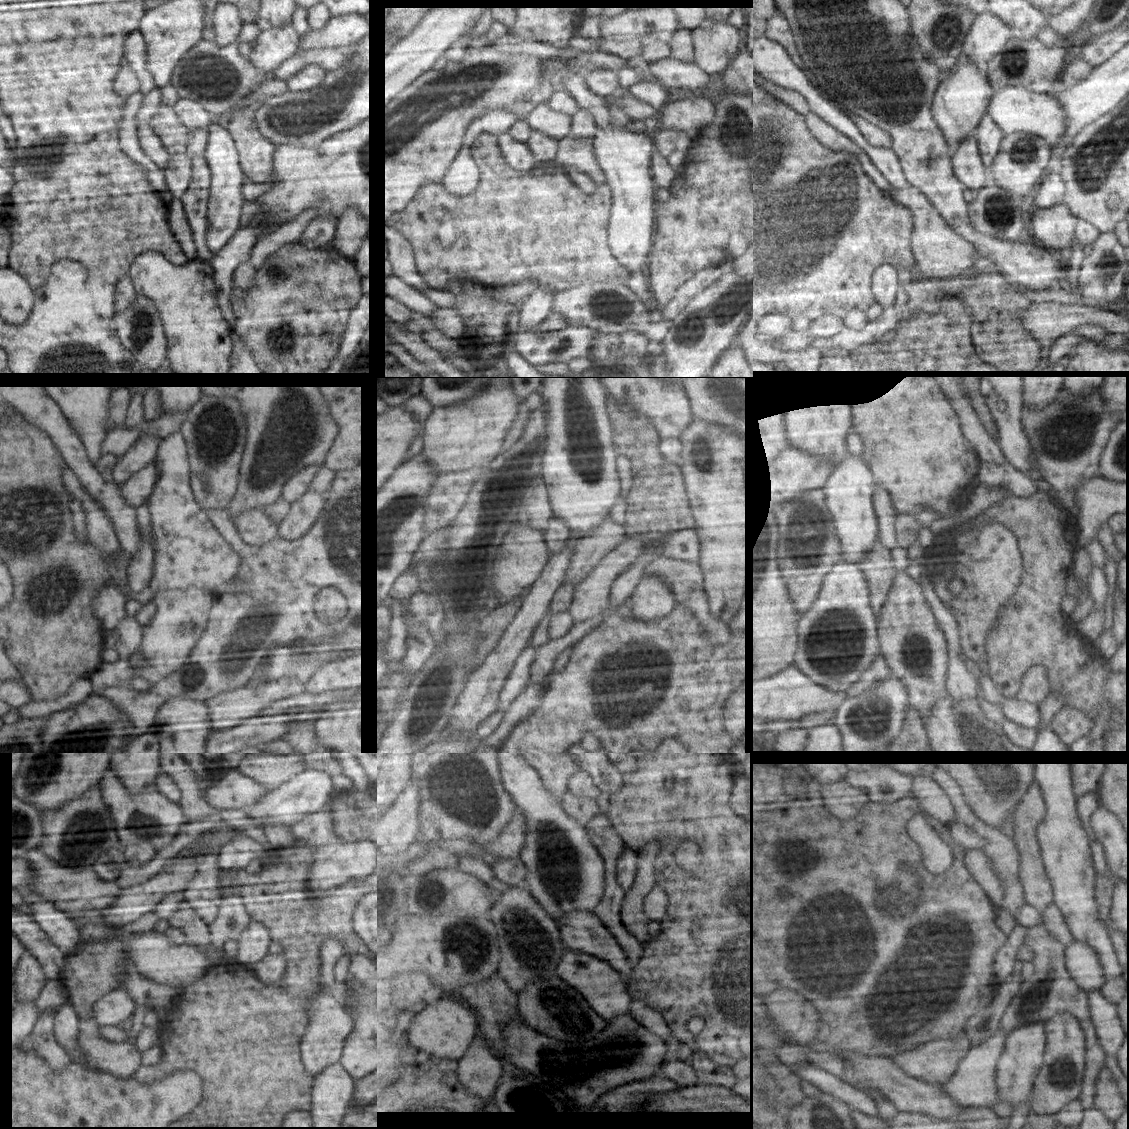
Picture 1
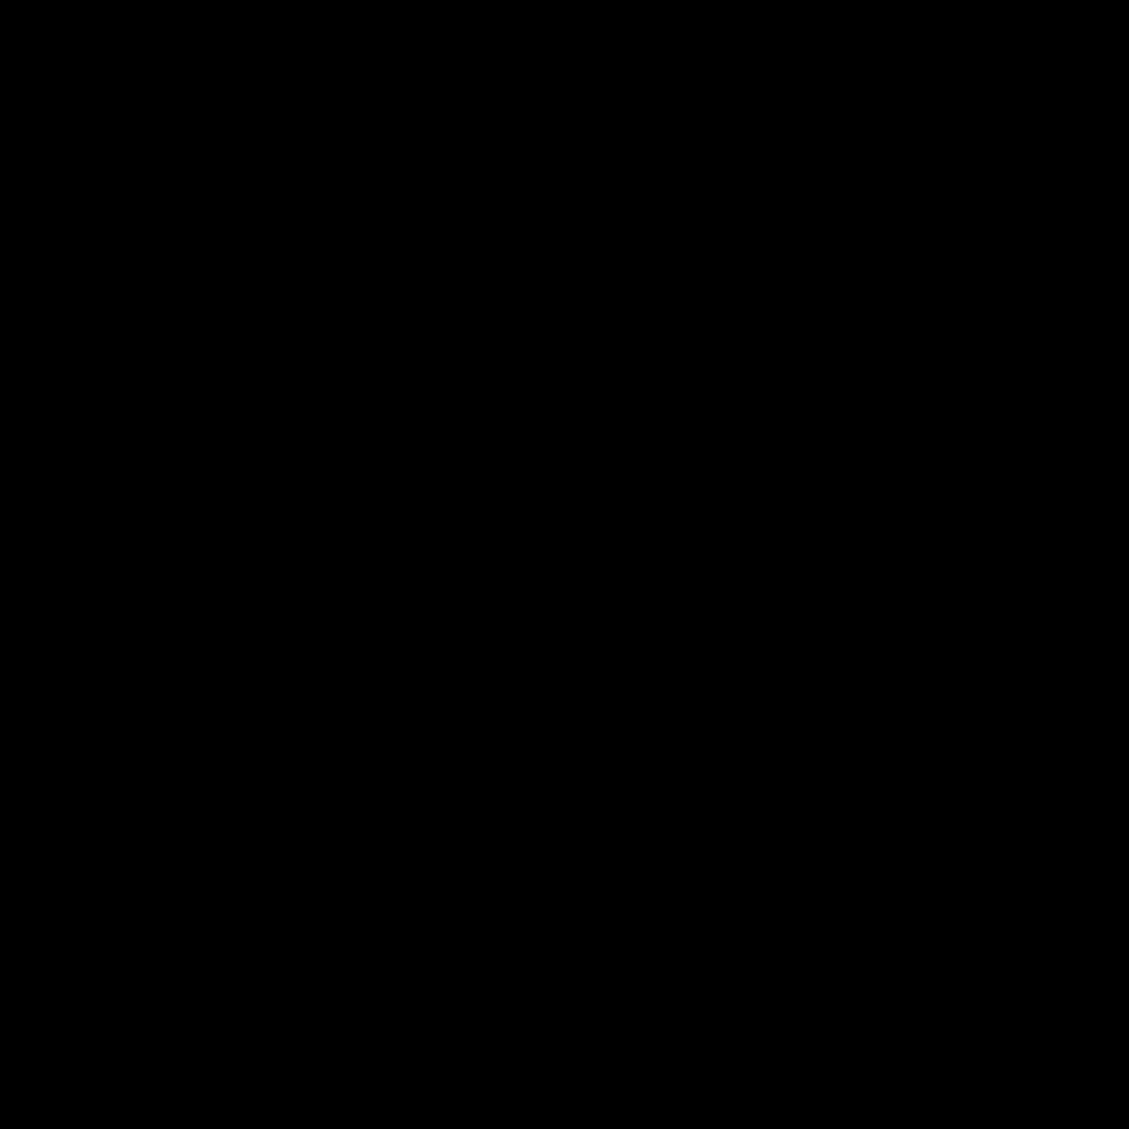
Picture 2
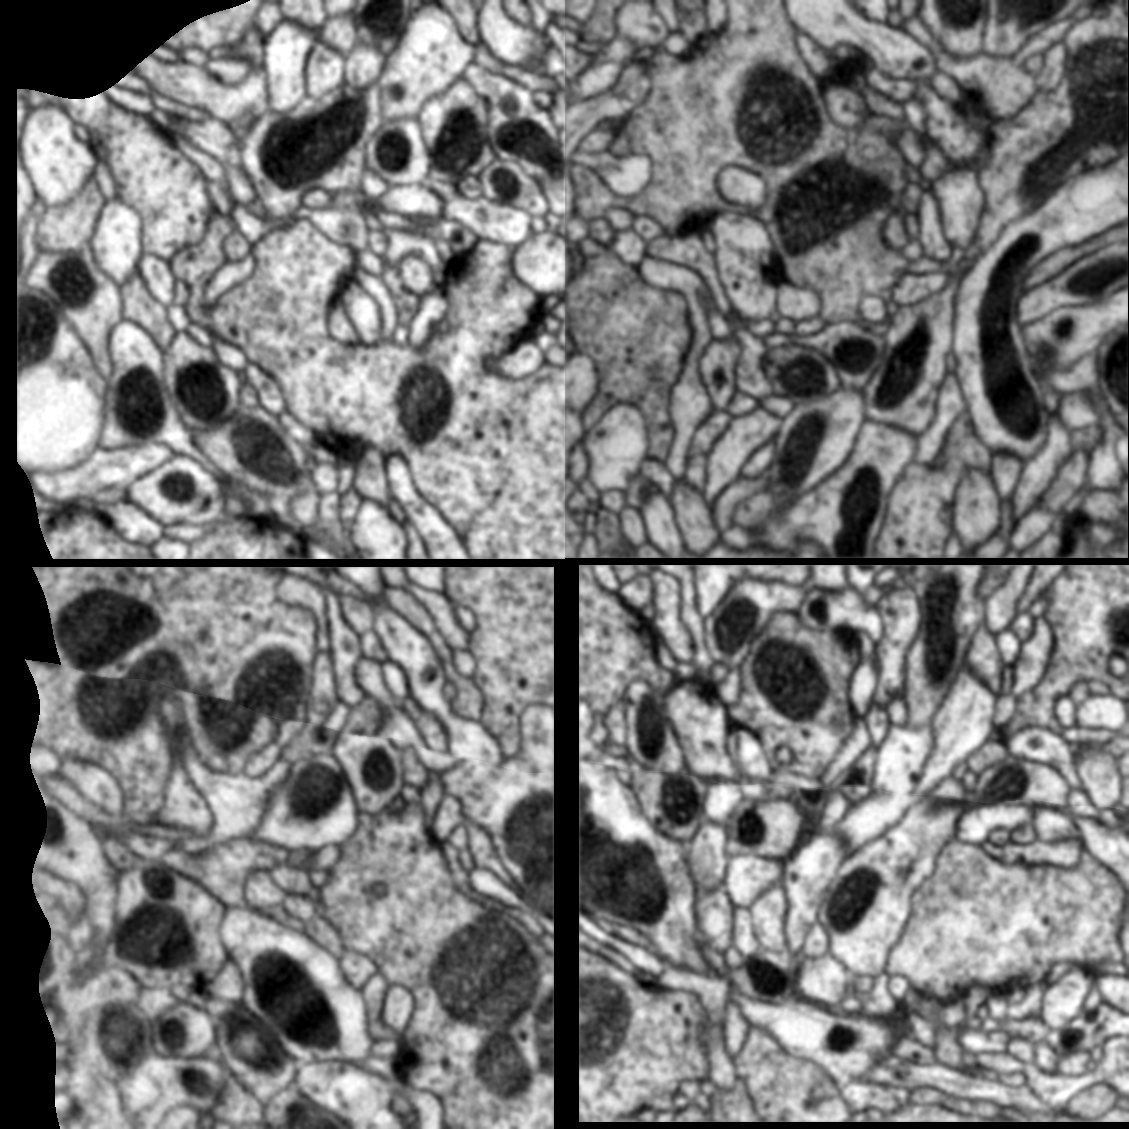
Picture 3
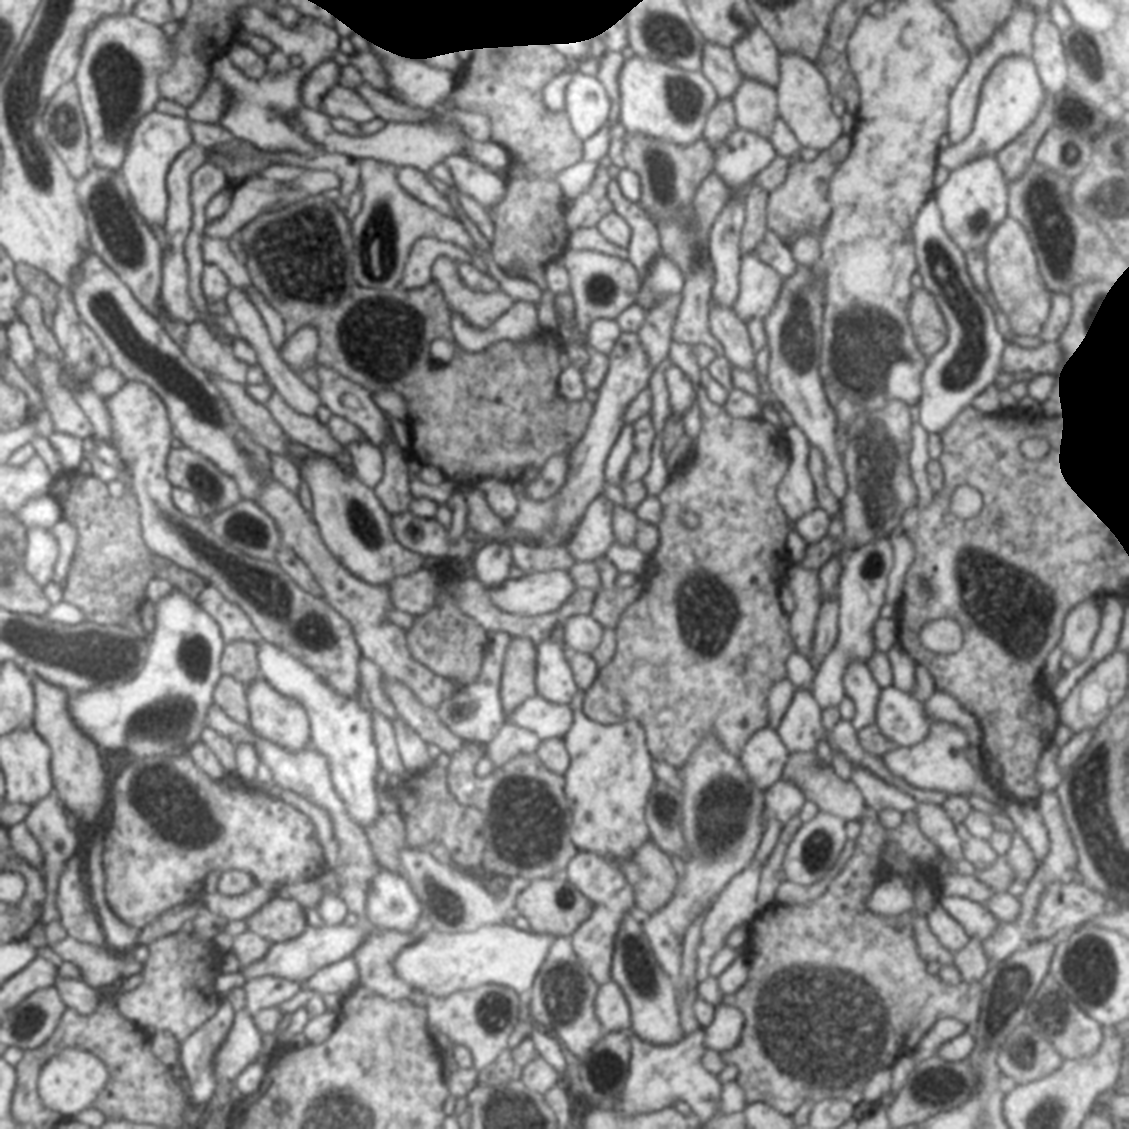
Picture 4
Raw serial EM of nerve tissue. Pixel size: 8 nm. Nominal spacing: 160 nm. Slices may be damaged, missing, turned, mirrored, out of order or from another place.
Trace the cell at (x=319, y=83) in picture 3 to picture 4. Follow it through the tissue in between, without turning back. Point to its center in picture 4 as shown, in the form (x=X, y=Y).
(x=754, y=104)

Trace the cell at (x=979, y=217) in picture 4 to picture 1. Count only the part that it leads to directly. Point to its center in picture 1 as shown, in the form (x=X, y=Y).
(x=848, y=492)

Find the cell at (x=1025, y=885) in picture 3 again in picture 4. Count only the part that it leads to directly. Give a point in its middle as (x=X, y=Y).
(x=364, y=1120)

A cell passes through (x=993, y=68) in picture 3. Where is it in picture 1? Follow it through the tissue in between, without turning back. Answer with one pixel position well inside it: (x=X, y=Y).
(x=255, y=528)

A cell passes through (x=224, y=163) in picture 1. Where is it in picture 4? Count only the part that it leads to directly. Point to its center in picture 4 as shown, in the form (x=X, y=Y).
(x=554, y=682)

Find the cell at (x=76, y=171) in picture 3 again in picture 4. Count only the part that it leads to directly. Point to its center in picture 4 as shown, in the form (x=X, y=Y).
(x=1012, y=95)

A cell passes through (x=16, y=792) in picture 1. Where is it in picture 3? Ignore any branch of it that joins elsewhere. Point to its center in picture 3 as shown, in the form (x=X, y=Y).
(x=430, y=55)

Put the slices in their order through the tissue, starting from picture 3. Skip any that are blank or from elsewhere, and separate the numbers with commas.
3, 1, 4

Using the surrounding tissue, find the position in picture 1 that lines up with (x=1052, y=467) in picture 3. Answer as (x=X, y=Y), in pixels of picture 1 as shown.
(x=610, y=509)

